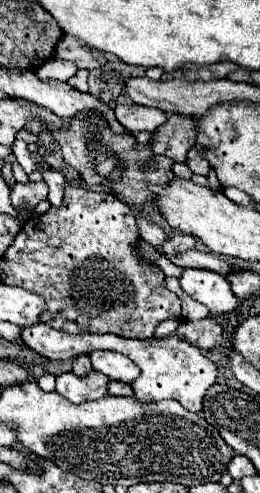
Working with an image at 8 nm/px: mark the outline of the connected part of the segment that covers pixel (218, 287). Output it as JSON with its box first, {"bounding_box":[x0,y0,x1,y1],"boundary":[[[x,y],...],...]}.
{"bounding_box":[180,268,238,316],"boundary":[[[188,268],[180,276],[180,286],[194,300],[208,306],[212,316],[226,316],[238,308],[238,300],[230,290],[230,282],[216,272]]]}

